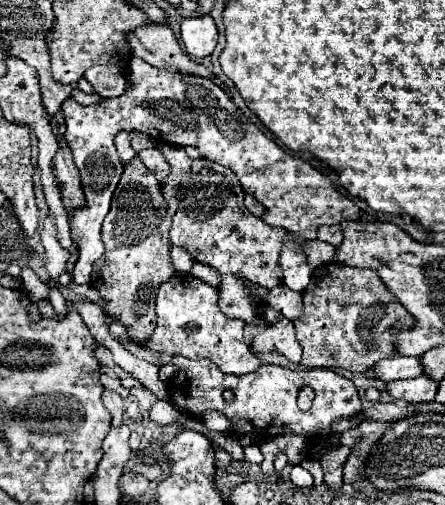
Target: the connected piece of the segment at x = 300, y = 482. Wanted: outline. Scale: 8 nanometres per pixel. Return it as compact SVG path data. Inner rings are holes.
M292 465L292 471L290 471L290 479L292 479L292 483L296 485L296 487L300 487L300 489L312 489L312 475L302 467L302 465Z

